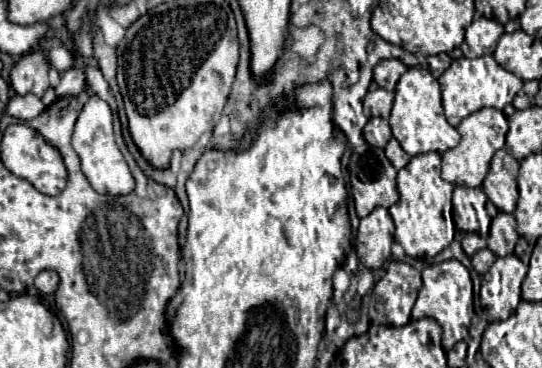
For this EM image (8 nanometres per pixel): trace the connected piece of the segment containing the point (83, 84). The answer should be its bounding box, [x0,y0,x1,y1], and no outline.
[55,67,87,97]

